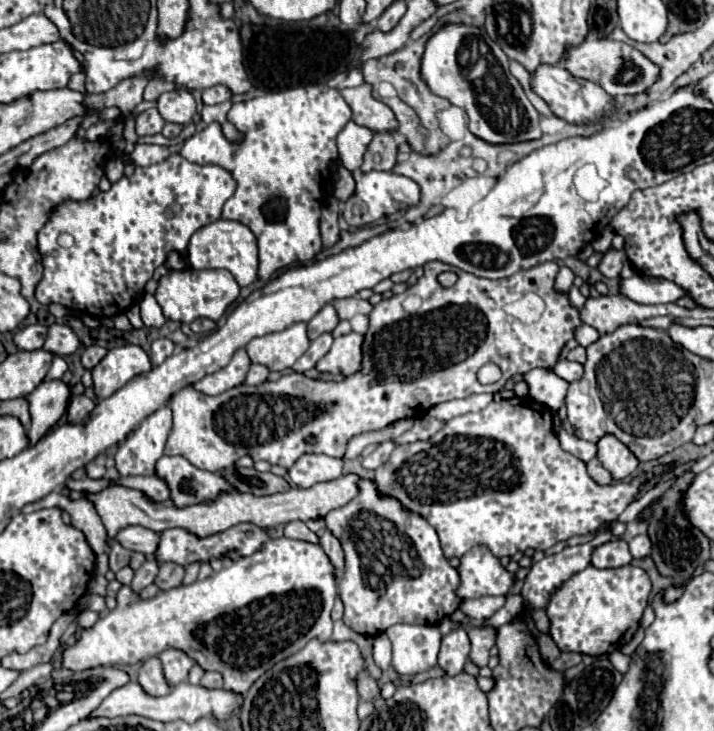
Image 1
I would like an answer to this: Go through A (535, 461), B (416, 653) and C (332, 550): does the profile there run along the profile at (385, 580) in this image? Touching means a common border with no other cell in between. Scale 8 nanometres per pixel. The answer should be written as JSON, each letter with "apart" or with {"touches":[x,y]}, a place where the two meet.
{"A":{"touches":[414,513]},"B":{"touches":[409,623]},"C":{"touches":[341,548]}}

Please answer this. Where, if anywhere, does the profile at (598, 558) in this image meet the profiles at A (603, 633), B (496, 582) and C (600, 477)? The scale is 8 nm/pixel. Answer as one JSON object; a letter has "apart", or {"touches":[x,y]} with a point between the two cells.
{"A":{"touches":[609,568]},"B":"apart","C":"apart"}

